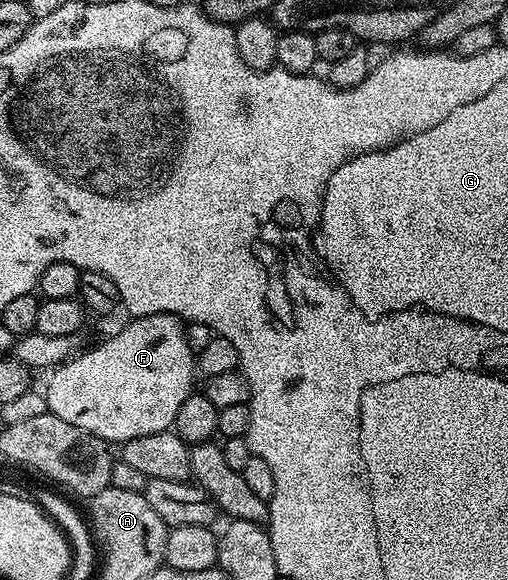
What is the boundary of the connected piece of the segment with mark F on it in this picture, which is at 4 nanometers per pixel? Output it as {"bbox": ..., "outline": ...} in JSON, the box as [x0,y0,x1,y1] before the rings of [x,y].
{"bbox":[42,314,197,444],"outline":[[[155,314],[128,320],[117,334],[110,335],[93,350],[85,349],[47,375],[48,391],[42,395],[47,413],[109,444],[123,444],[138,436],[154,436],[163,430],[172,430],[178,408],[182,408],[194,393],[192,374],[197,373],[192,349],[190,344],[186,344],[184,327],[185,323],[175,314]]]}

